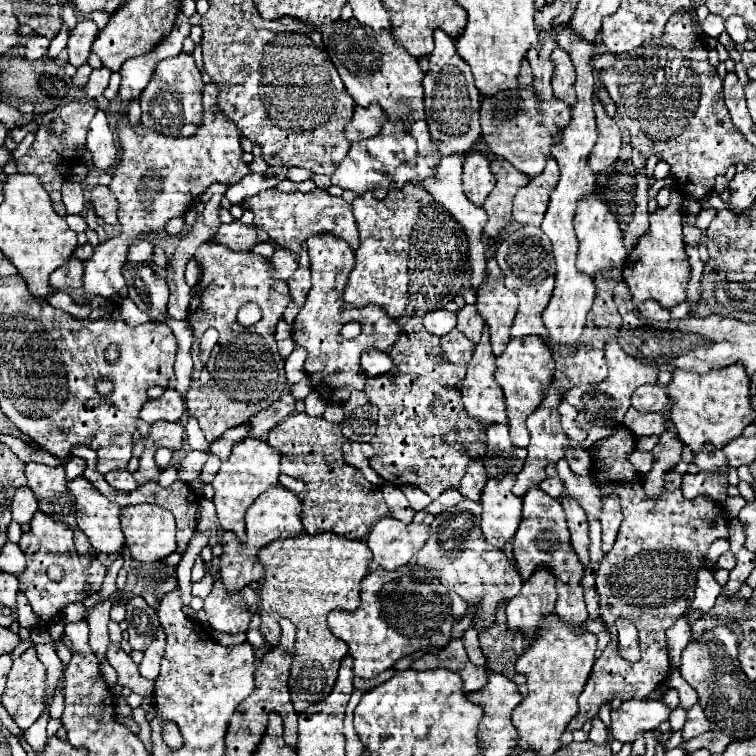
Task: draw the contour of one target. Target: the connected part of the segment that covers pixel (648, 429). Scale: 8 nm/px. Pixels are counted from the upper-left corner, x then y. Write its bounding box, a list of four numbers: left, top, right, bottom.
[624,407,666,437]

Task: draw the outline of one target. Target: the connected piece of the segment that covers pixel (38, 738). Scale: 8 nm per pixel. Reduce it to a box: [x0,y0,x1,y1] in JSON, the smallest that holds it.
[24,711,50,753]

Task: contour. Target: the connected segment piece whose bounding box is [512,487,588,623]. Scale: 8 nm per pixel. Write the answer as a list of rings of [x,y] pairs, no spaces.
[[[538,487],[528,491],[528,495],[524,495],[522,523],[512,539],[512,547],[514,547],[514,559],[516,559],[518,573],[522,575],[522,581],[526,581],[540,567],[556,575],[556,593],[558,593],[556,615],[560,619],[564,619],[566,623],[580,623],[588,619],[588,611],[584,603],[584,589],[580,587],[584,565],[578,561],[578,555],[572,551],[570,531],[566,527],[564,511],[558,499],[552,499]]]

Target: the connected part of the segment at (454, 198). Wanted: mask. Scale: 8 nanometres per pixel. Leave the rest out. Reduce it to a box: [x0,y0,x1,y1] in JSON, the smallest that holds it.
[422,155,488,289]

